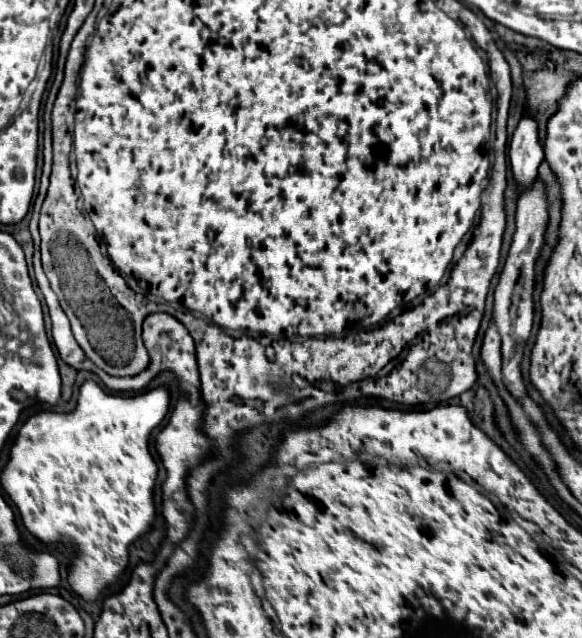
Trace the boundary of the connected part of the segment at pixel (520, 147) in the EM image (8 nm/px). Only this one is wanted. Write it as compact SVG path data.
M525 111L511 137L511 147L509 147L509 159L519 191L525 191L535 181L537 167L541 165L543 157L545 155L537 135L537 121L529 117Z

